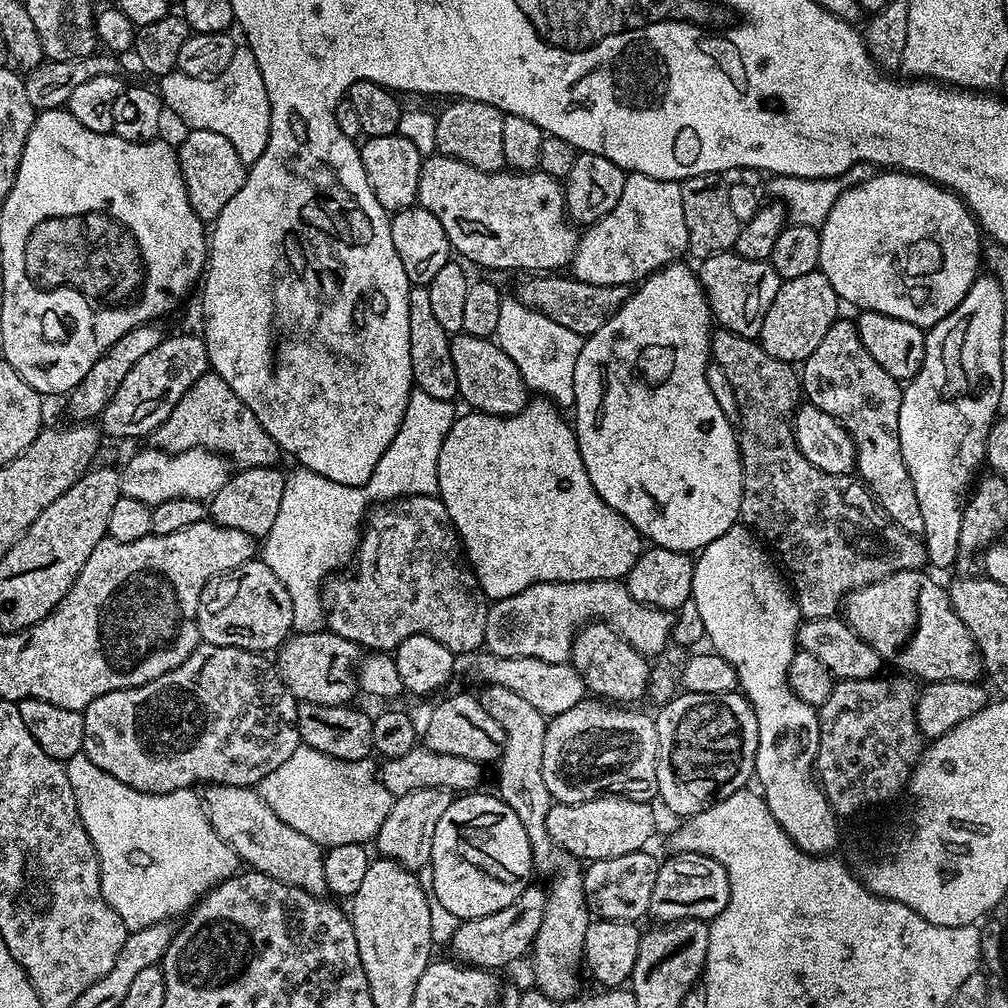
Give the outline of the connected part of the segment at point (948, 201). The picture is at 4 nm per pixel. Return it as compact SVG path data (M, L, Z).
M895 170L881 171L879 176L871 180L864 180L854 188L846 188L838 198L838 202L834 202L832 212L826 214L826 222L820 228L820 241L822 242L820 268L830 282L830 286L834 286L836 295L840 297L845 305L853 304L856 310L886 314L890 318L905 320L914 326L927 330L934 327L938 322L942 322L942 318L946 318L946 314L953 312L958 306L958 302L962 302L962 298L966 298L970 286L976 281L982 268L982 248L980 252L982 229L975 219L970 218L967 211L952 212L953 193L933 184L932 181L914 178L910 172Z

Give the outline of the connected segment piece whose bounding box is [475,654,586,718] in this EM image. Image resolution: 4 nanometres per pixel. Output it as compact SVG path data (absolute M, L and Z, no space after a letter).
M480 654L475 657L476 672L481 676L484 684L497 684L506 686L506 690L514 690L514 694L526 698L534 710L541 712L544 717L551 718L570 710L570 706L578 706L586 698L586 689L582 678L577 674L571 663L559 664L558 662L542 662L542 658L506 658L491 654Z

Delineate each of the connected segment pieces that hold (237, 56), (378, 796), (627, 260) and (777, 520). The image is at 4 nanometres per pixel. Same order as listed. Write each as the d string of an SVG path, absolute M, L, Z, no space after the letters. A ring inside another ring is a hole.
M247 46L237 47L230 66L217 76L190 78L190 74L174 71L159 77L158 91L164 107L185 125L185 129L214 130L222 138L230 138L238 158L245 166L251 166L262 158L266 142L270 138L270 98L266 98L266 82L262 82L262 70L254 62L254 54Z
M303 746L262 781L262 795L282 822L325 849L343 844L367 845L386 822L394 799L379 778L375 759L339 760Z
M634 172L624 181L618 206L583 229L576 241L570 272L582 282L632 286L665 264L677 263L679 256L687 252L688 231L686 214L682 214L680 184Z
M723 330L713 331L710 356L718 366L722 366L722 370L726 370L726 378L730 378L730 386L734 389L734 398L738 398L738 439L740 461L744 467L740 520L757 537L763 540L764 536L763 543L778 560L780 555L779 563L790 581L804 620L836 616L850 593L857 592L862 586L870 586L895 572L914 572L925 567L928 555L923 539L911 536L902 530L902 526L895 524L859 479L851 475L826 474L826 470L818 470L818 466L806 462L798 450L792 417L802 400L802 380L793 365L766 354L764 347L756 340L747 340Z

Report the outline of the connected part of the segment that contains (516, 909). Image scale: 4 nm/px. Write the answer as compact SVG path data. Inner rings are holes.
M529 886L510 906L502 906L502 910L494 910L494 914L486 914L482 918L461 920L458 930L454 930L454 938L450 945L451 955L459 963L473 968L501 970L507 964L529 955L532 943L536 940L538 930L542 926L542 918L548 901L547 891L542 887Z

